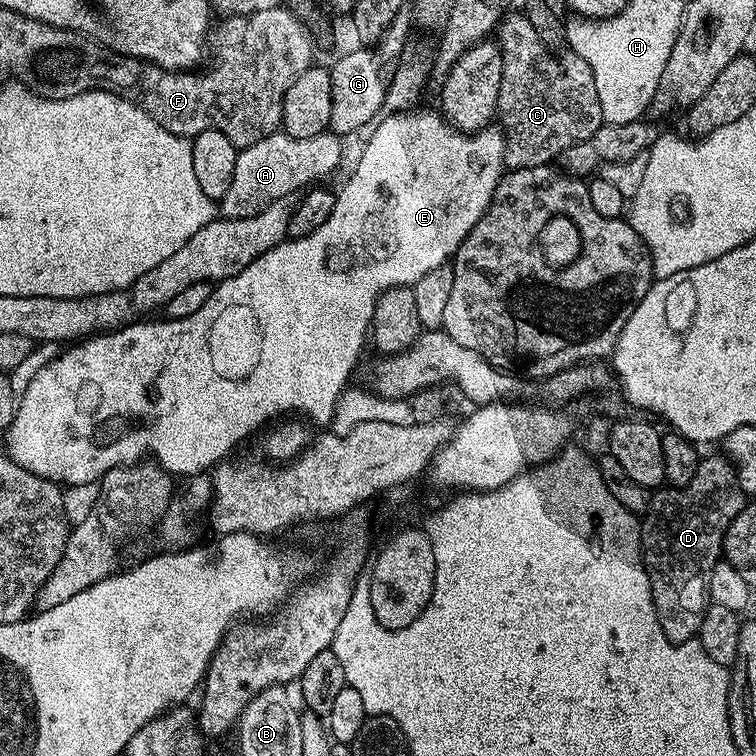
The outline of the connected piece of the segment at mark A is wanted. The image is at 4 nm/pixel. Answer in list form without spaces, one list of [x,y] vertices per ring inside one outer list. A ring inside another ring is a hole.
[[[277,130],[254,142],[254,146],[239,149],[230,190],[218,202],[219,215],[230,219],[250,218],[270,206],[272,200],[286,198],[307,189],[313,182],[323,181],[320,179],[330,175],[344,156],[340,144],[343,144],[341,137],[331,131],[314,138],[294,138]]]

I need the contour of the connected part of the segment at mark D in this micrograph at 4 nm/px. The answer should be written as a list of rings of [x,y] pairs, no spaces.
[[[705,455],[698,470],[694,470],[694,478],[686,482],[686,486],[661,487],[651,497],[648,511],[642,516],[640,547],[644,569],[648,572],[652,601],[662,634],[666,634],[672,644],[697,639],[704,609],[710,603],[710,570],[722,559],[722,541],[726,530],[746,503],[736,465],[727,455],[719,455]]]

